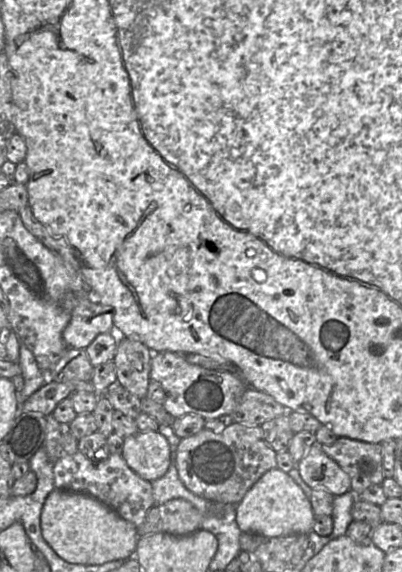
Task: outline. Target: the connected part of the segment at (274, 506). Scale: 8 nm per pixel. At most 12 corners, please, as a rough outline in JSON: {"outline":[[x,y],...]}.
{"outline":[[264,473],[236,505],[242,532],[308,535],[315,515],[288,473]]}

